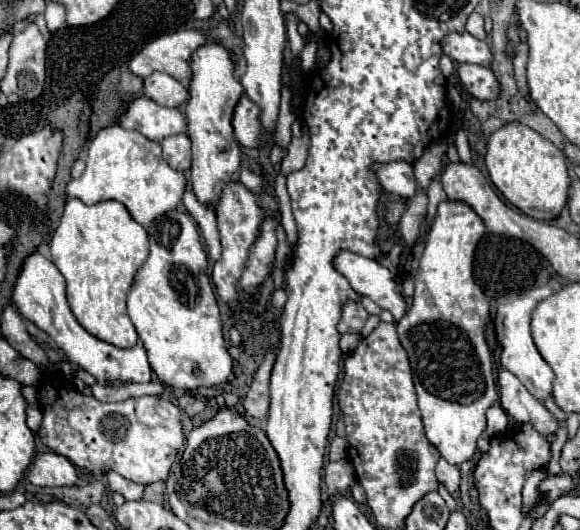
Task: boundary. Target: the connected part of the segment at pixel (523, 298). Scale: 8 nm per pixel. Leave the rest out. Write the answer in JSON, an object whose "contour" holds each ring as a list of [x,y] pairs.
{"contour":[[[550,279],[542,287],[534,287],[534,289],[526,289],[526,291],[520,291],[520,293],[512,293],[512,295],[500,297],[498,299],[498,313],[496,313],[496,319],[494,319],[496,337],[498,337],[498,343],[502,347],[502,353],[500,353],[502,367],[510,369],[538,401],[544,401],[544,399],[548,399],[552,395],[554,371],[542,359],[542,355],[538,353],[538,349],[536,349],[536,345],[532,341],[532,335],[530,335],[530,315],[532,315],[532,311],[536,309],[536,305],[540,301],[544,301],[550,295],[554,295],[558,289],[560,289],[560,283],[556,279]]]}

